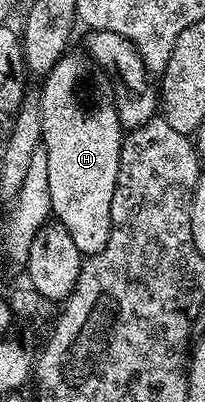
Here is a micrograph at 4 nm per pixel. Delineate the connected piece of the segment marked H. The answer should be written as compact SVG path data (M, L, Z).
M68 53L42 80L40 99L41 145L48 154L51 215L69 229L69 237L82 255L96 255L109 241L113 189L125 134L115 108L112 80L86 54Z

